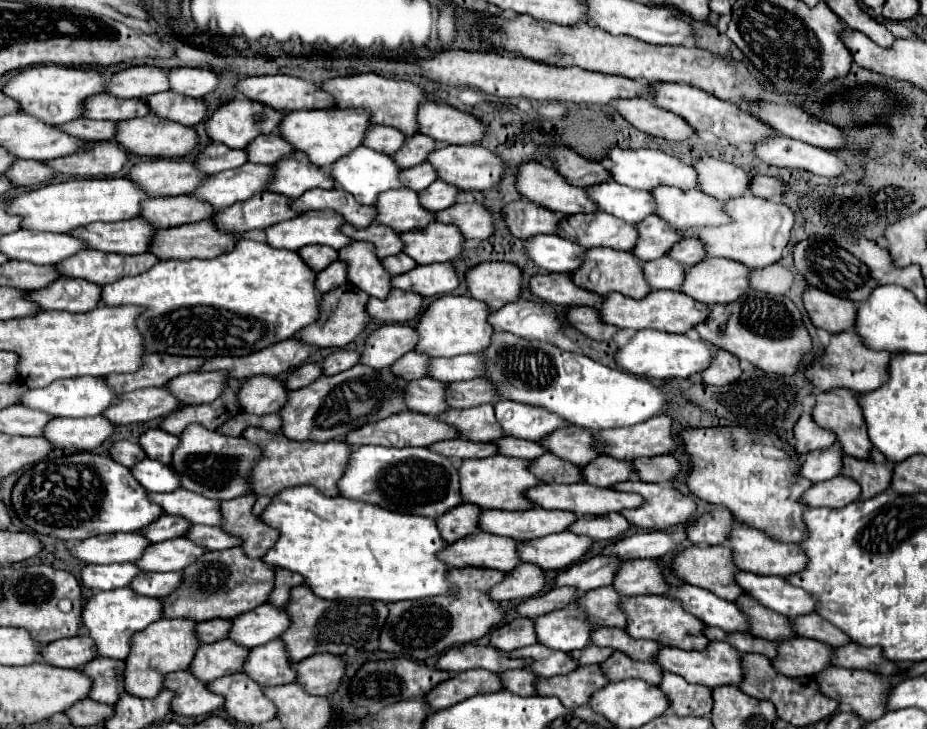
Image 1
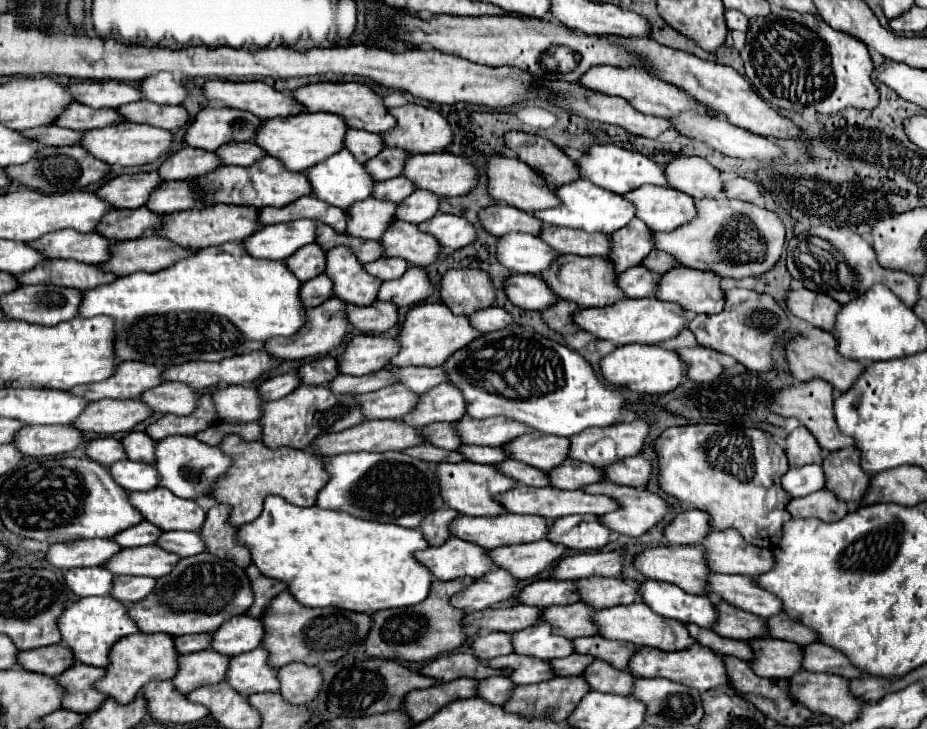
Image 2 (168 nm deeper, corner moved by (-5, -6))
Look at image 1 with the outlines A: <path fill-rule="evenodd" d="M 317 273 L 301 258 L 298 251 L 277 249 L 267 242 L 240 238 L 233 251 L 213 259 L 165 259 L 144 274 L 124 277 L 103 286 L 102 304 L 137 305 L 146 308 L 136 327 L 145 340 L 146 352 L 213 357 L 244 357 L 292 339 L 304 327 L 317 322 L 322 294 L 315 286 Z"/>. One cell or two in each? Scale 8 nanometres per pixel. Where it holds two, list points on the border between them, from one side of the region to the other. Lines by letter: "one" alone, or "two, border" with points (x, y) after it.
A: one

